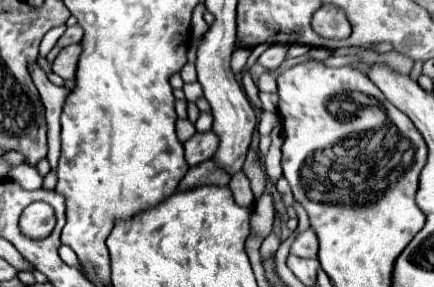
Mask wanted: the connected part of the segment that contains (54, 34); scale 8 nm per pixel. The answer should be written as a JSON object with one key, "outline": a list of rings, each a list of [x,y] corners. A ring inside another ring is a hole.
{"outline":[[[59,26],[51,29],[46,35],[43,37],[40,46],[39,46],[39,55],[41,57],[46,57],[48,53],[55,47],[56,42],[62,36],[62,34],[66,30],[66,26]]]}

